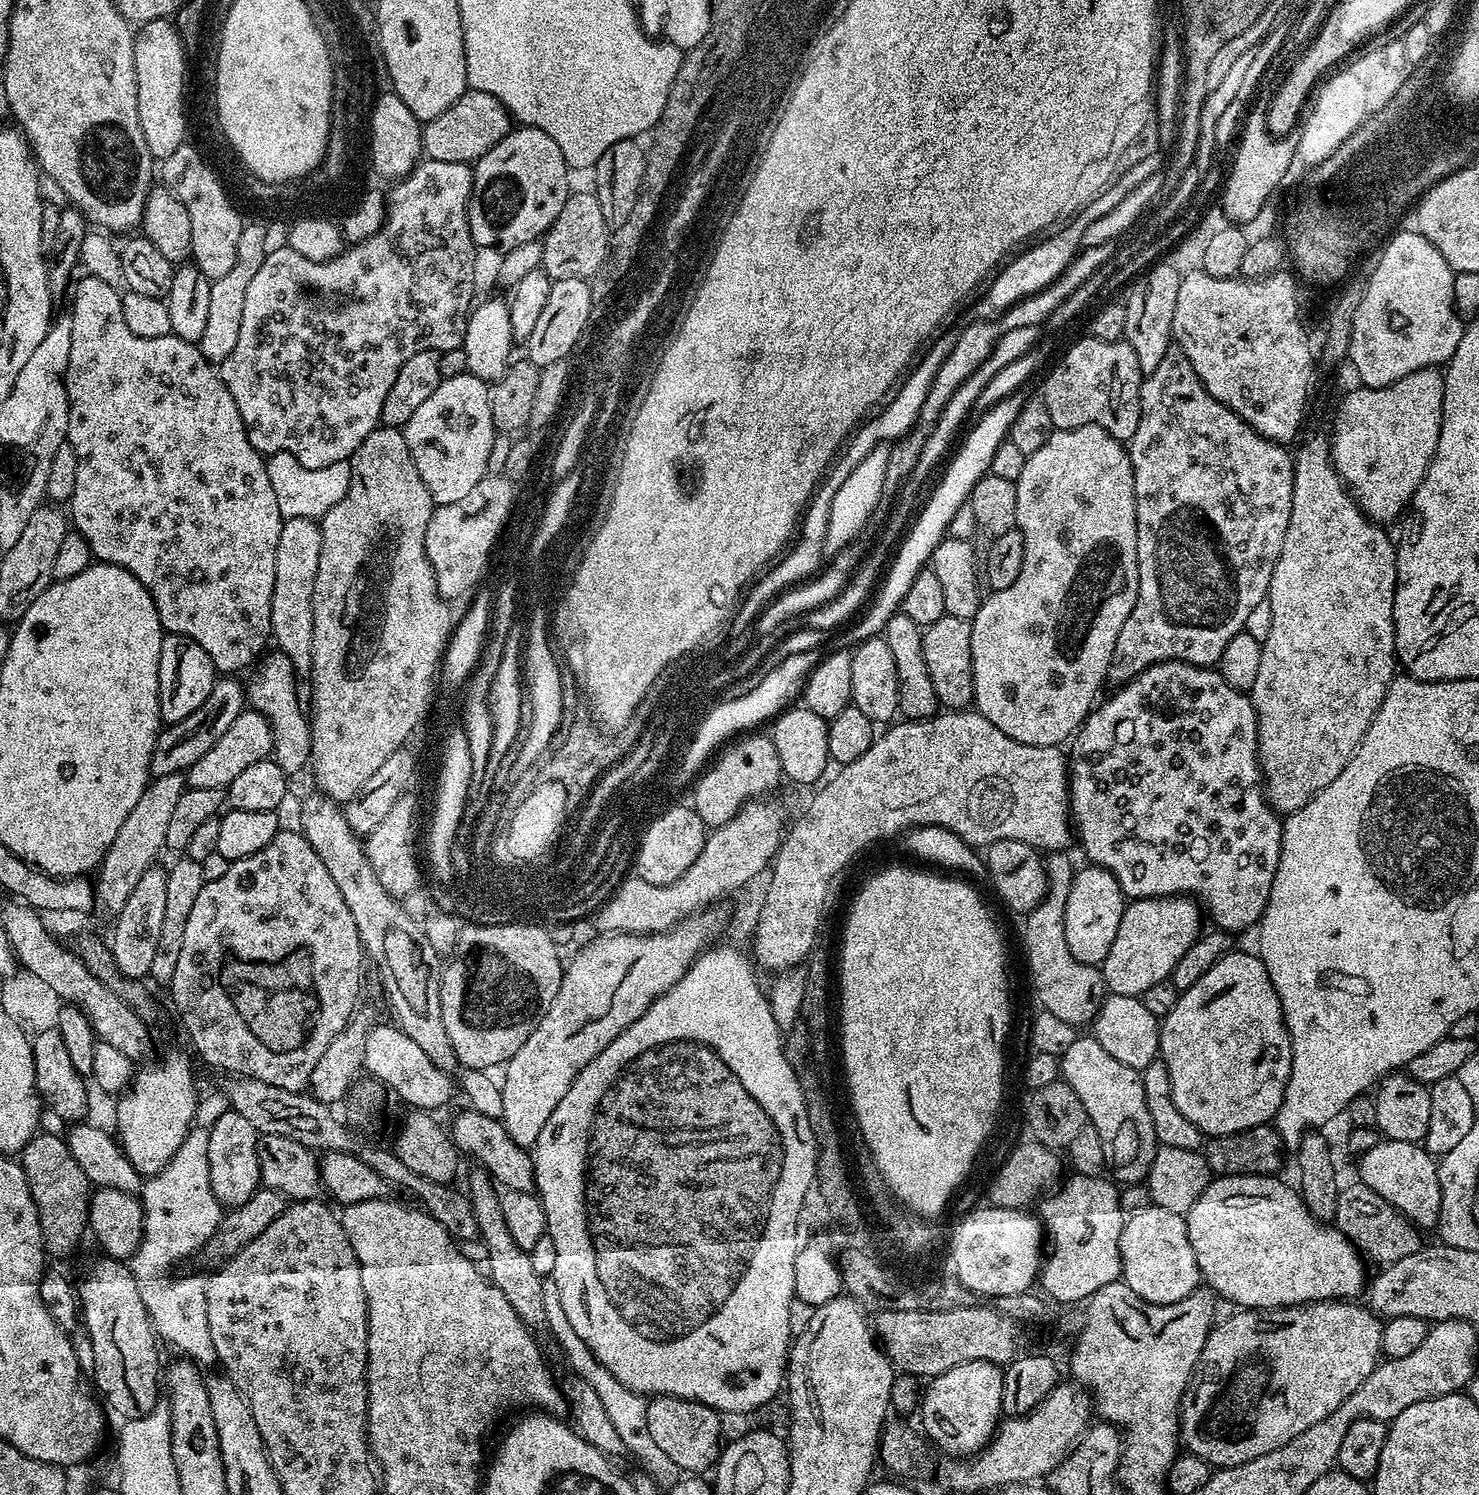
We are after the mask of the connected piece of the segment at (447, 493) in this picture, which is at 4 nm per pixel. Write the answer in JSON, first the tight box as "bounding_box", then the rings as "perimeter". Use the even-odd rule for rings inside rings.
{"bounding_box":[402,371,498,505],"perimeter":[[[469,371],[441,379],[438,390],[404,424],[402,431],[406,446],[410,446],[410,458],[414,458],[414,466],[418,466],[418,474],[437,505],[466,498],[480,479],[489,475],[492,443],[498,439],[498,433],[490,418],[488,389],[485,381]]]}

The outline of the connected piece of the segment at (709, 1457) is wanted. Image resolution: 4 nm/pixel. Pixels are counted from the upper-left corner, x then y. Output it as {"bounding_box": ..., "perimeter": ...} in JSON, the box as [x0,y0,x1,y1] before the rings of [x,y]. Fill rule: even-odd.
{"bounding_box":[646,1396,722,1474],"perimeter":[[[653,1396],[648,1400],[646,1423],[650,1426],[650,1434],[654,1437],[655,1444],[669,1456],[670,1462],[677,1464],[681,1473],[684,1474],[704,1474],[707,1468],[709,1471],[719,1460],[722,1451],[720,1420],[722,1420],[721,1413],[702,1402],[694,1402],[677,1396]]]}

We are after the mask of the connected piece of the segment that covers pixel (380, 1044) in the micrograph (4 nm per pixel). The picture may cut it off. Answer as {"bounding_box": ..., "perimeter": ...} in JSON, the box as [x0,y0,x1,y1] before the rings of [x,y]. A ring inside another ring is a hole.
{"bounding_box":[363,1025,456,1111],"perimeter":[[[375,1025],[369,1029],[364,1043],[366,1059],[363,1069],[391,1091],[393,1089],[405,1100],[407,1107],[419,1111],[437,1110],[436,1108],[448,1103],[453,1092],[456,1092],[453,1077],[434,1066],[421,1047],[400,1027],[391,1025],[378,1027]]]}

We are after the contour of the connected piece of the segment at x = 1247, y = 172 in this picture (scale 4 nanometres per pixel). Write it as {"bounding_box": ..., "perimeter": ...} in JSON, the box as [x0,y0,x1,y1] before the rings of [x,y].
{"bounding_box":[1220,110,1298,226],"perimeter":[[[1256,110],[1252,118],[1244,118],[1239,138],[1232,168],[1227,173],[1226,191],[1220,199],[1220,207],[1231,223],[1244,226],[1261,212],[1262,206],[1272,198],[1270,196],[1274,190],[1288,176],[1290,162],[1298,148],[1298,135],[1273,135],[1269,130],[1268,116],[1262,116],[1262,110]]]}

